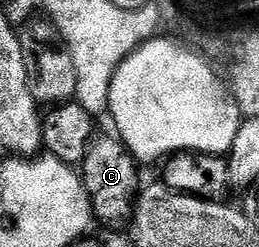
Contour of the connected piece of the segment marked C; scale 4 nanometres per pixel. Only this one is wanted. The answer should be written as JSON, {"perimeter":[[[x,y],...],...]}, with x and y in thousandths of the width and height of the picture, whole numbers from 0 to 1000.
{"perimeter":[[[359,551],[324,607],[317,656],[317,729],[340,798],[355,810],[355,858],[367,891],[402,911],[463,911],[479,891],[506,883],[517,834],[544,761],[541,717],[525,704],[533,656],[459,551],[432,555]]]}

